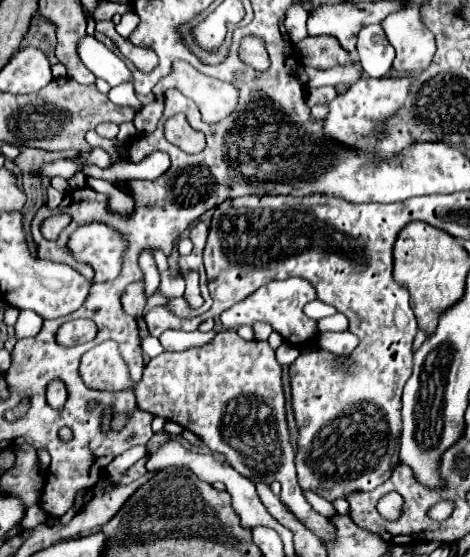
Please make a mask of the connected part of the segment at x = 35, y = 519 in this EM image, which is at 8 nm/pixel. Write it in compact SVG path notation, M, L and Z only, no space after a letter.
M32 505L32 507L28 509L28 517L24 517L22 529L32 529L32 527L36 527L36 525L42 525L42 523L46 523L46 519L48 519L48 515L44 515L42 507L40 507L40 505Z

